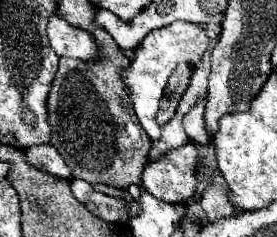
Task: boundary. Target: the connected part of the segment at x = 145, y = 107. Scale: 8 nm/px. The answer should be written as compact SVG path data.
M174 22L170 26L152 30L134 50L134 60L122 72L122 78L124 78L124 84L130 88L130 100L134 104L136 116L138 116L142 128L146 130L146 134L150 136L150 140L160 140L160 126L156 124L154 116L158 112L158 102L162 98L162 92L166 88L170 74L174 72L174 68L180 62L190 62L190 64L198 66L204 52L208 50L208 42L210 40L202 26L188 24L188 22Z

